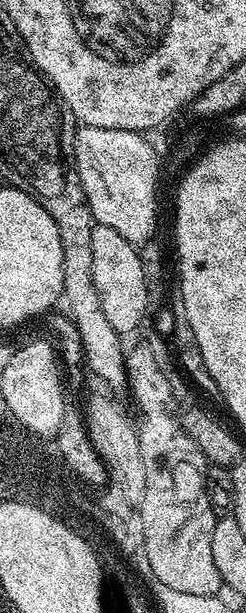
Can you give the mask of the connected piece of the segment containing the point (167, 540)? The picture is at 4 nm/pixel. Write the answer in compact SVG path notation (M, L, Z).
M161 411L161 457L159 473L155 473L155 485L145 485L145 499L141 499L138 515L146 521L148 553L155 572L167 584L188 593L216 596L224 588L220 572L213 563L213 527L217 512L211 506L212 495L206 485L208 461L202 449L183 428L178 416Z

